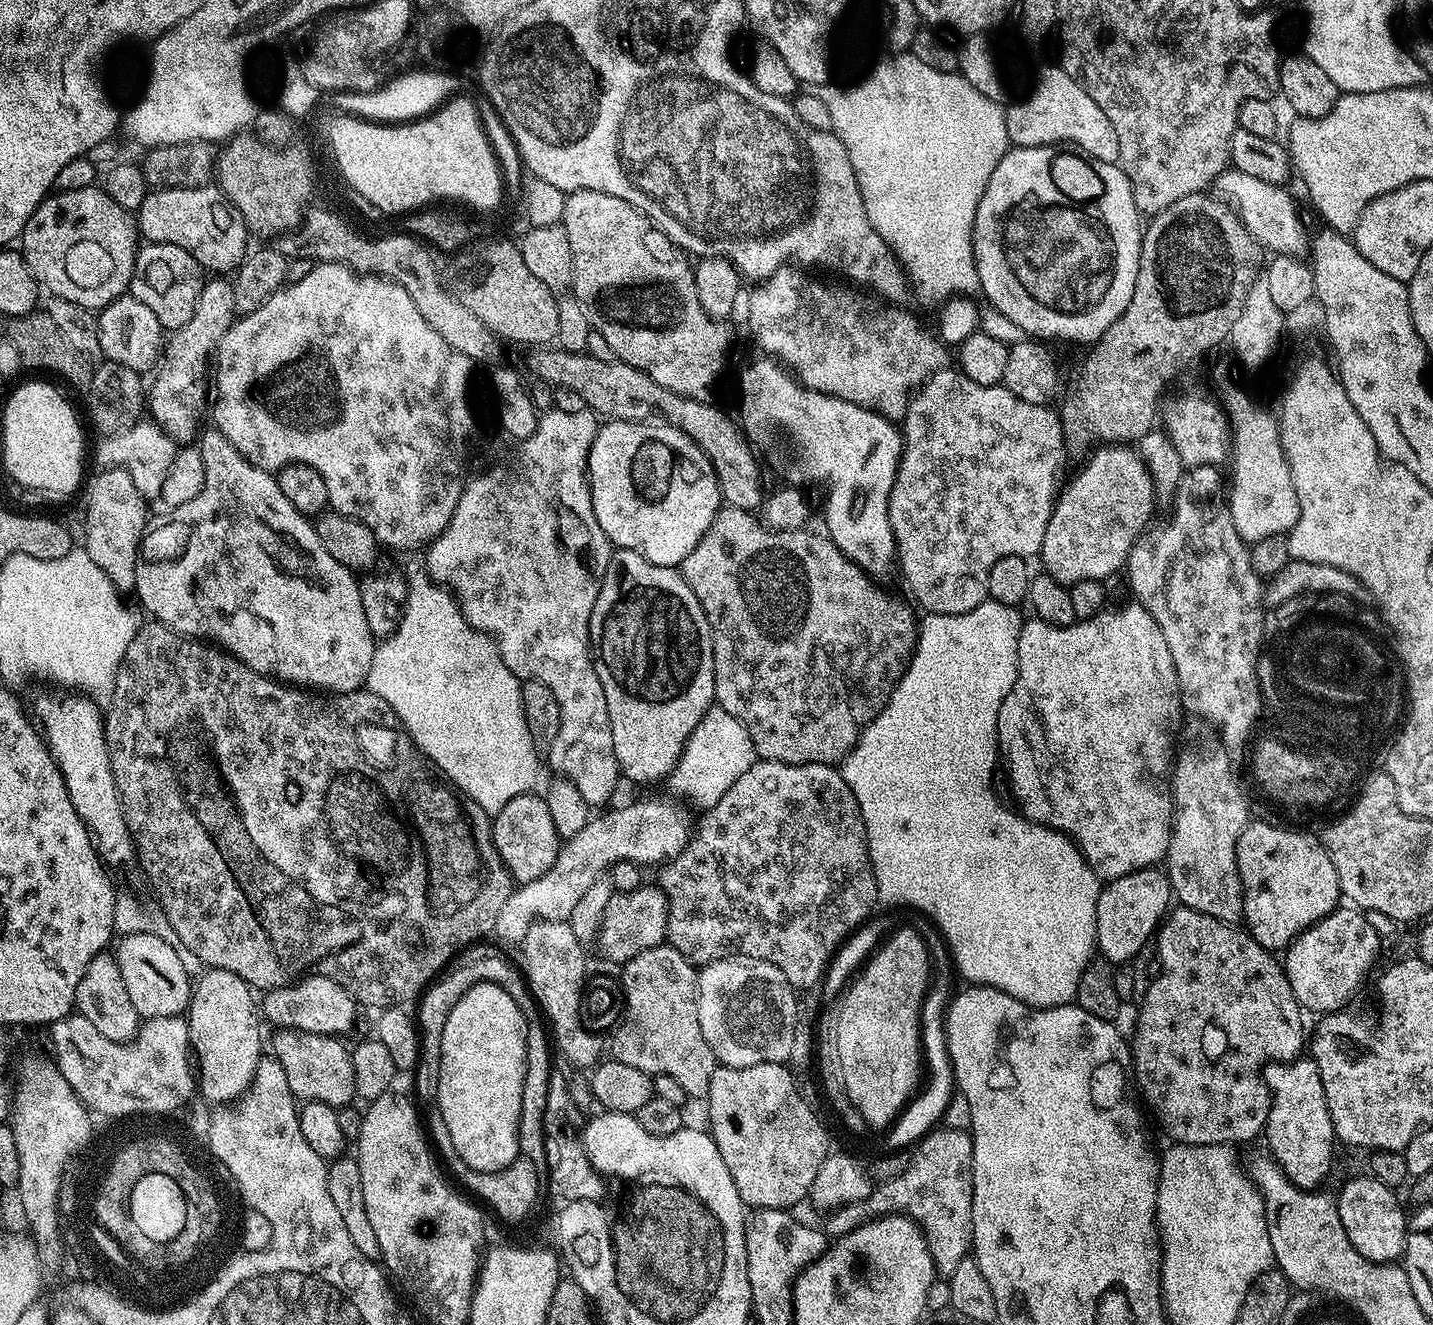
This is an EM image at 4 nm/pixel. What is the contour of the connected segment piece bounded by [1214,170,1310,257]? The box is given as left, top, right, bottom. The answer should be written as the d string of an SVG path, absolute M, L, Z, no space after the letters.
M1225 170L1216 177L1215 187L1217 193L1224 192L1220 194L1225 201L1234 205L1234 211L1244 224L1244 229L1261 249L1269 248L1269 253L1272 254L1299 257L1303 257L1309 251L1310 232L1304 229L1304 224L1300 221L1300 212L1296 209L1291 194L1276 188L1280 186L1262 178L1253 178L1251 174Z

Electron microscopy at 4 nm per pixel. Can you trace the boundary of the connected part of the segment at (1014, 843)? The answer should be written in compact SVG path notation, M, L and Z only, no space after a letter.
M994 599L983 600L974 610L969 612L963 612L962 614L954 614L953 616L947 616L946 614L938 614L933 612L925 615L923 619L919 621L917 629L916 647L912 651L912 655L909 657L908 663L905 665L904 673L908 675L908 680L912 680L912 684L916 684L916 704L920 704L920 716L884 716L885 710L879 712L873 720L867 724L863 732L860 733L858 742L852 747L852 751L844 757L842 761L842 771L844 774L844 780L850 786L850 790L854 794L854 798L858 802L860 807L860 817L864 819L864 828L867 831L868 842L868 856L871 858L872 869L875 872L875 884L877 899L882 903L890 904L892 906L910 906L928 916L930 916L940 928L943 936L948 942L948 946L952 952L952 956L956 962L957 968L961 974L968 979L969 983L973 985L984 984L992 988L1001 988L1006 994L1010 994L1015 1000L1020 1000L1023 1004L1031 1004L1033 1008L1057 1008L1063 1004L1071 1004L1076 999L1076 991L1078 990L1078 982L1082 978L1084 973L1084 967L1090 963L1093 959L1094 953L1097 951L1096 946L1096 907L1098 906L1098 898L1100 897L1100 890L1102 887L1102 881L1100 877L1094 874L1094 870L1084 860L1083 854L1080 849L1064 835L1063 832L1054 831L1044 824L1034 823L1032 820L1027 820L1024 817L1017 815L1015 811L1010 812L1003 804L998 800L994 792L994 784L992 782L994 778L994 768L997 764L1000 756L999 740L997 738L997 720L998 712L1001 710L1002 702L1005 701L1010 690L1014 686L1016 681L1016 643L1020 637L1020 625L1022 623L1022 616L1019 616L1015 607L1009 607L1006 604L1000 604L999 601Z

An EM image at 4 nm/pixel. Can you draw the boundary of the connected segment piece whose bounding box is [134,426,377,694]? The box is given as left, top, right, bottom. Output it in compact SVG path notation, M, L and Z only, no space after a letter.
M208 426L201 431L198 437L198 447L202 454L202 466L204 467L204 485L198 494L198 498L194 498L190 502L186 502L177 508L168 508L164 510L161 516L153 515L149 519L147 529L144 536L140 540L140 557L136 559L136 587L134 596L140 599L139 607L149 612L151 619L158 624L165 624L166 627L174 629L176 632L191 634L193 637L199 638L204 642L211 642L213 645L219 646L223 651L233 655L236 659L241 660L246 666L250 666L253 672L260 673L261 676L273 677L289 686L303 686L308 690L323 690L328 694L343 694L346 692L357 691L367 681L368 671L370 670L370 662L376 653L377 641L370 634L370 626L366 626L366 614L362 610L362 594L360 593L360 585L357 577L352 569L342 566L342 562L338 562L338 558L330 558L330 550L326 550L326 546L322 546L322 542L318 538L313 521L309 517L303 516L298 510L294 510L294 506L290 506L290 502L286 499L286 494L282 494L282 490L278 486L275 475L273 473L262 470L258 466L254 466L242 454L238 454L238 450L234 450L234 446L223 436L215 426Z

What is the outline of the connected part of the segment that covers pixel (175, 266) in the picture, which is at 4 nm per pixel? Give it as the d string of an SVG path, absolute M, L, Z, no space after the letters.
M145 243L136 253L130 294L154 310L154 318L158 318L161 328L175 330L190 322L194 306L198 306L198 294L202 294L205 279L205 269L200 267L194 257L186 254L182 246Z

